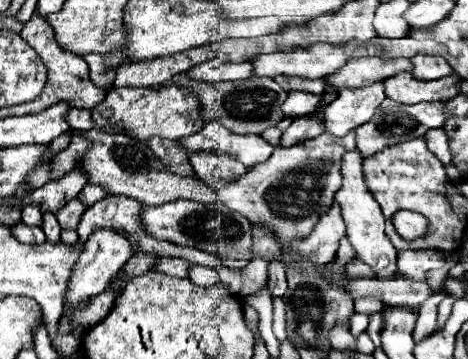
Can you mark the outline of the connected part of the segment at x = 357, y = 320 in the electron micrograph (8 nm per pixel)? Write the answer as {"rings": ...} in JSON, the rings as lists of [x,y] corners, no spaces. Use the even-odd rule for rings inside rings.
{"rings":[[[354,313],[354,315],[350,317],[350,323],[352,323],[352,327],[350,327],[352,335],[354,335],[354,337],[358,337],[360,333],[364,333],[364,331],[366,331],[366,327],[368,327],[368,323],[370,323],[370,315]]]}

